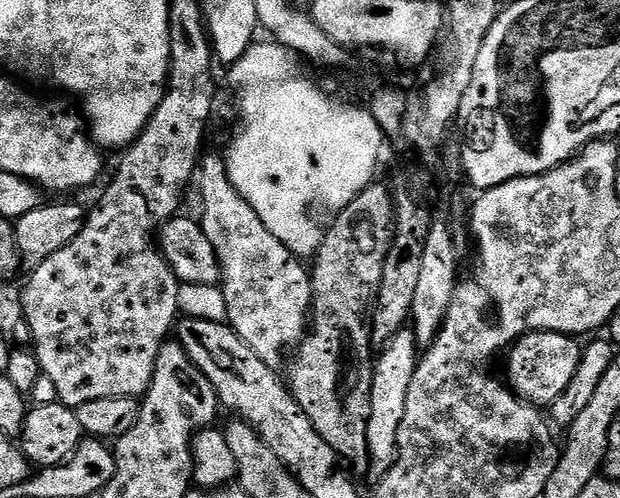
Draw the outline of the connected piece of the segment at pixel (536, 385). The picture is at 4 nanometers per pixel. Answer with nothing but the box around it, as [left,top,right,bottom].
[504,331,583,407]

